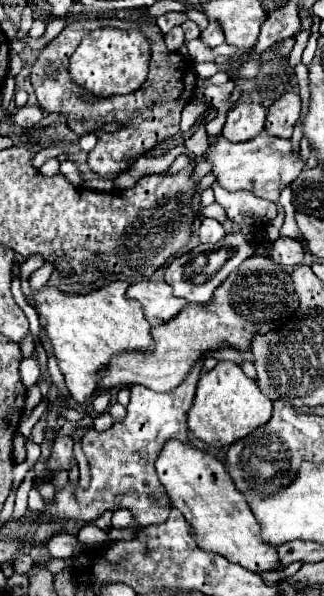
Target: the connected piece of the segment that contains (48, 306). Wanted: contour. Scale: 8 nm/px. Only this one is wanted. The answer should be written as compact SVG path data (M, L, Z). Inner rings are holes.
M113 280L89 294L67 294L57 286L45 284L41 290L33 290L33 302L37 314L45 320L45 334L53 348L53 356L65 376L69 394L83 404L91 398L97 384L97 372L105 368L111 358L123 350L151 350L153 340L149 334L149 322L143 314L143 306L125 296L125 280Z

